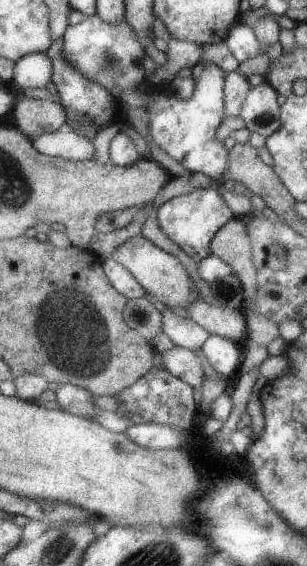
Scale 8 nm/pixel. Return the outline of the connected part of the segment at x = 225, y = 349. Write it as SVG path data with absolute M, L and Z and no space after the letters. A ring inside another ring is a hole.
M209 335L200 348L203 357L213 370L225 378L239 370L243 347L219 335Z

